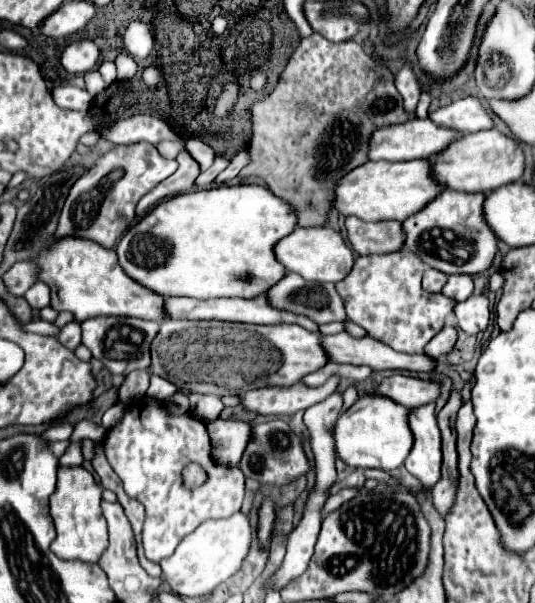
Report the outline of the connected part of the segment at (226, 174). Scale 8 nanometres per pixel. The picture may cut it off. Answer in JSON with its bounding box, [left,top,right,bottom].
[215,148,249,184]

